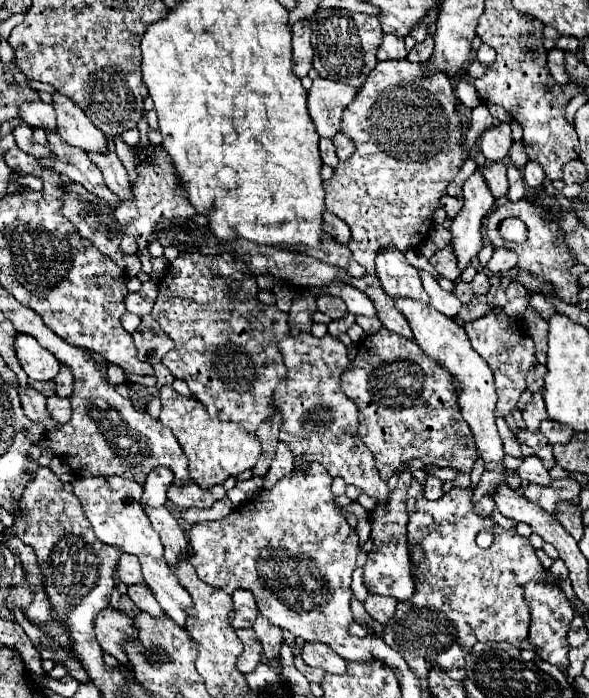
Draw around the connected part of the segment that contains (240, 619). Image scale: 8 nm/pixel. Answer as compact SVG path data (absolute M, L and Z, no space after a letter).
M235 590L233 598L233 614L229 618L233 628L251 628L251 622L257 618L259 610L255 606L255 598L247 590Z

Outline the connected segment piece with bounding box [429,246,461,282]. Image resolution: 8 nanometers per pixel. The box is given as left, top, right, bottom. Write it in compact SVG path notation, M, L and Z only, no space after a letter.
M447 246L447 248L443 248L443 250L437 250L431 258L429 258L429 262L433 264L433 268L441 274L441 276L445 276L445 278L449 278L449 280L457 280L459 278L459 274L461 274L461 268L457 268L457 258L455 258L455 252L453 252L453 248L451 246Z

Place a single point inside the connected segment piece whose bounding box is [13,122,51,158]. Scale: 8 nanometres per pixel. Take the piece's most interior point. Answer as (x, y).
(23, 134)

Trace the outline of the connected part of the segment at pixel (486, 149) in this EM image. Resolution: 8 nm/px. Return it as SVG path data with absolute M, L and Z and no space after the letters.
M499 124L493 126L489 130L485 130L479 138L479 148L483 152L483 156L491 162L503 160L509 154L513 140L511 140L511 128L509 124Z

